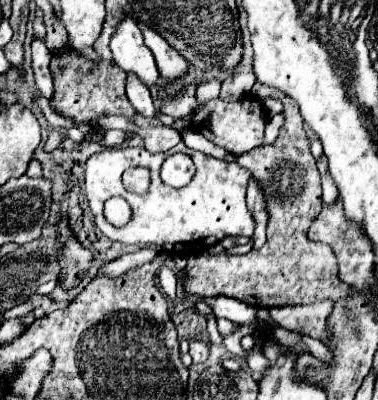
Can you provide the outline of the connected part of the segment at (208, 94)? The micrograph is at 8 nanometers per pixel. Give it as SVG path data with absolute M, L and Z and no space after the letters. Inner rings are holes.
M213 80L200 84L196 91L196 98L200 103L206 103L219 97L221 83L219 80Z

